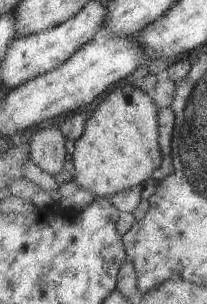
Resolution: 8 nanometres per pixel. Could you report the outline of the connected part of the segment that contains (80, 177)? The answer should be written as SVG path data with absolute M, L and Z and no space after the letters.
M124 85L108 94L87 121L83 136L75 141L73 174L79 188L89 191L95 199L111 199L119 191L152 178L164 162L159 110L152 93L135 85Z

